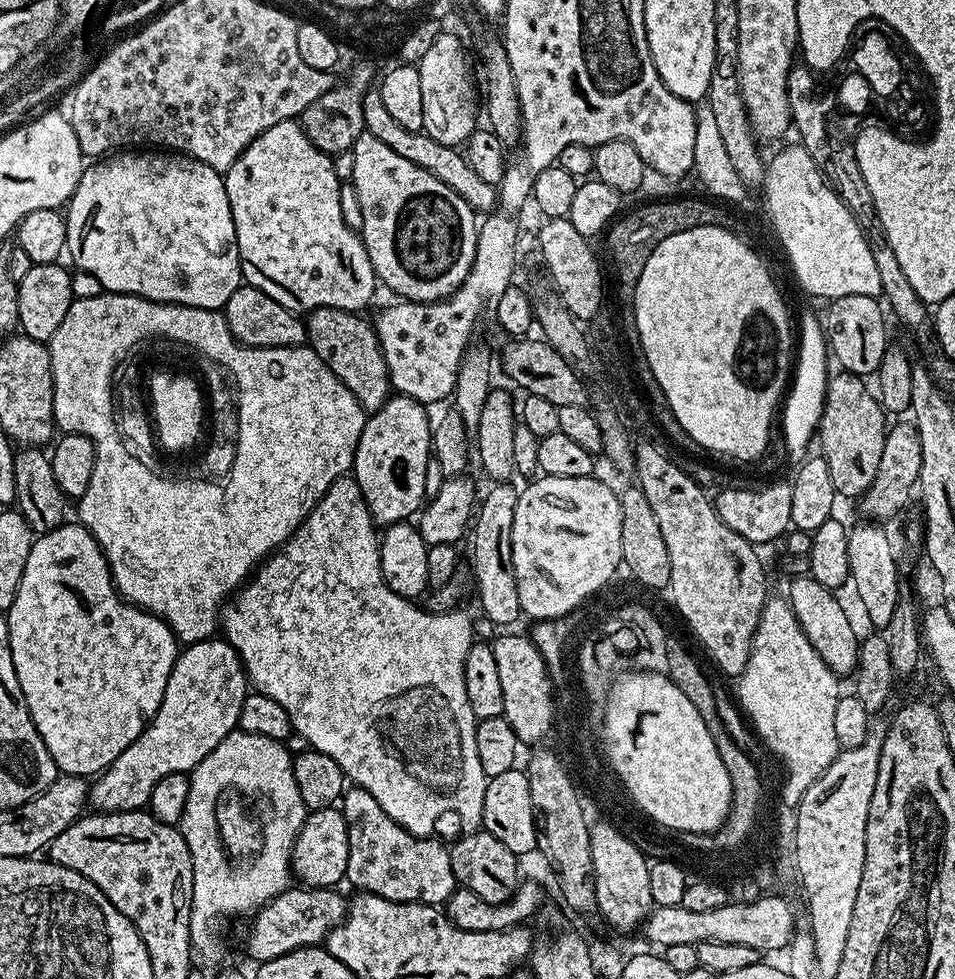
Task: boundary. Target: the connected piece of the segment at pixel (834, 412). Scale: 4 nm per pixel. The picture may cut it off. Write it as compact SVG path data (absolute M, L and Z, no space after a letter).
M843 370L837 373L837 376L835 373L828 377L824 412L818 429L818 452L830 468L830 482L834 482L836 493L841 497L859 498L864 495L870 482L874 482L874 474L878 474L878 462L882 462L886 413L873 389L871 392L861 377Z

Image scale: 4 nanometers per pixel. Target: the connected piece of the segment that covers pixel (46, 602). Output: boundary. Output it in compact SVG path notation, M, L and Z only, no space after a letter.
M65 522L59 528L37 535L32 542L32 549L26 558L26 570L22 570L22 582L18 582L18 594L14 594L14 602L7 610L8 637L10 638L10 654L14 662L14 670L18 674L18 686L22 686L22 694L26 706L30 710L30 718L46 746L50 750L50 758L56 763L61 773L70 776L95 777L109 768L126 750L126 746L133 744L144 732L153 718L156 717L158 706L162 706L162 694L166 694L166 682L176 665L178 655L178 641L172 633L172 627L158 616L128 603L116 590L116 583L112 580L112 571L108 569L108 560L98 546L98 542L88 533L79 522Z

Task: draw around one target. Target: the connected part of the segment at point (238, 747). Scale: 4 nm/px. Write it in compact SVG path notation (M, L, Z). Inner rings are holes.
M239 730L231 732L198 766L192 769L188 776L190 794L186 797L186 810L178 825L180 833L186 838L186 846L190 846L190 858L194 870L194 890L192 891L192 913L190 914L190 934L192 946L206 959L212 960L220 952L220 936L216 931L220 928L224 916L240 916L243 912L255 913L262 905L274 899L280 892L290 887L290 865L292 863L292 847L296 835L304 825L306 809L302 802L302 794L298 794L298 782L294 782L291 751L284 749L285 745L279 740L262 738L262 734L250 734ZM224 784L244 784L244 788L276 788L276 820L272 820L272 836L268 836L268 848L264 848L264 860L260 860L260 872L248 872L248 876L236 876L228 864L224 864L224 856L216 852L216 828L212 828L212 800L216 800L216 792L224 788Z

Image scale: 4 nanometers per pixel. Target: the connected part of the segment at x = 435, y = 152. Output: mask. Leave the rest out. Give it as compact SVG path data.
M369 90L363 93L362 99L364 102L364 127L370 134L374 134L374 138L378 138L378 142L386 142L386 146L390 146L390 150L394 150L394 154L402 154L402 158L422 166L422 170L426 170L430 174L434 174L434 178L446 182L446 186L450 186L450 190L454 190L464 198L477 213L488 214L497 207L497 189L490 182L482 182L482 178L478 178L478 174L474 174L467 159L461 153L459 156L456 148L442 146L442 142L434 142L434 138L427 136L424 131L411 132L399 125L398 122L394 122L394 118L387 113L386 106L382 106L379 91Z

